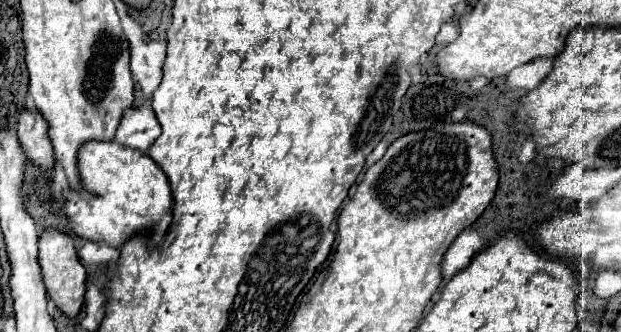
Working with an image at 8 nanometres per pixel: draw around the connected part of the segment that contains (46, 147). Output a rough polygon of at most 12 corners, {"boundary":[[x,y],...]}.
{"boundary":[[33,107],[19,109],[17,135],[27,157],[49,179],[53,145],[47,121]]}

